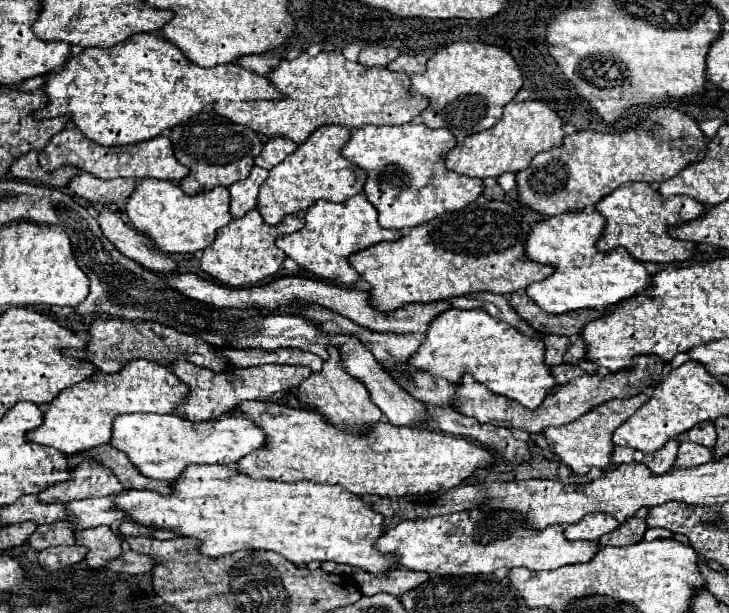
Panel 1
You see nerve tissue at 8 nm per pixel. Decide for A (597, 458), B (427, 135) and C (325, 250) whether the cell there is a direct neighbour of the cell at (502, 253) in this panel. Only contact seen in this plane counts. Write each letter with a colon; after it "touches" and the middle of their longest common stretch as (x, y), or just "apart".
A: apart
B: touches (437, 217)
C: touches (363, 249)

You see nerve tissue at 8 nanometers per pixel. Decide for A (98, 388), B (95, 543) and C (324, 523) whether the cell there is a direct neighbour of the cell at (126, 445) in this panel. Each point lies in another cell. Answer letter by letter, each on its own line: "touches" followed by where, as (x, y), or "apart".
A: touches (134, 412)
B: apart
C: touches (201, 463)

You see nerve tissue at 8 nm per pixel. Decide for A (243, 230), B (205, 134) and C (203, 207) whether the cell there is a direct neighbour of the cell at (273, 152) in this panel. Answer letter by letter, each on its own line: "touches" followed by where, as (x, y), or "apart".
A: apart
B: touches (259, 153)
C: apart

